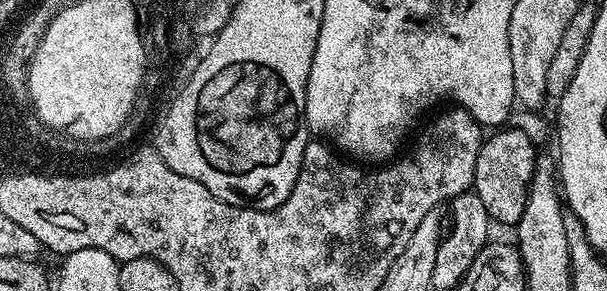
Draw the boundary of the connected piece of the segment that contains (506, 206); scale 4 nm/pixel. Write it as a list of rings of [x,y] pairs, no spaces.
[[[511,126],[501,127],[493,131],[492,136],[480,145],[478,162],[474,166],[472,188],[482,198],[482,206],[486,206],[489,217],[500,224],[515,226],[522,218],[522,210],[526,210],[526,198],[530,190],[530,182],[534,174],[538,146],[522,130]]]

